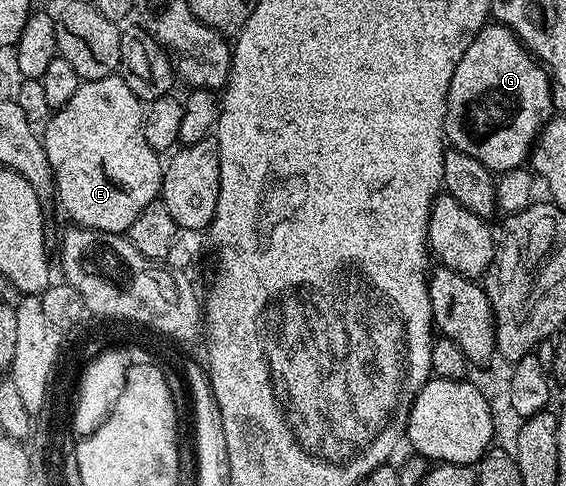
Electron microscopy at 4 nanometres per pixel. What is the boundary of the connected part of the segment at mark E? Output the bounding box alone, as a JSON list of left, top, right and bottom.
[43,75,163,235]

